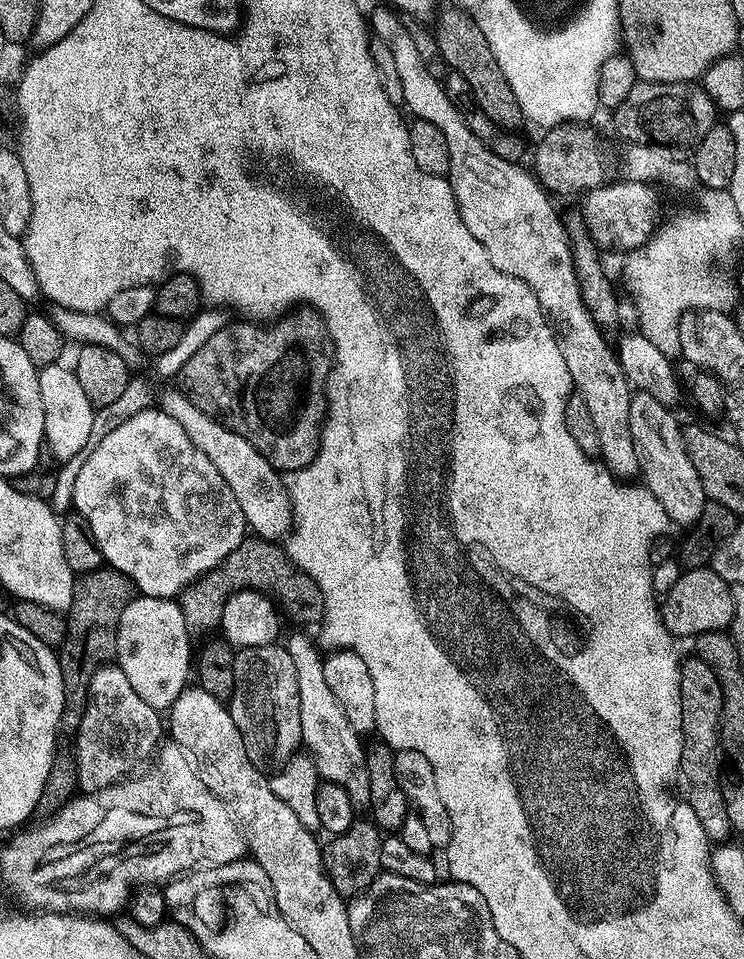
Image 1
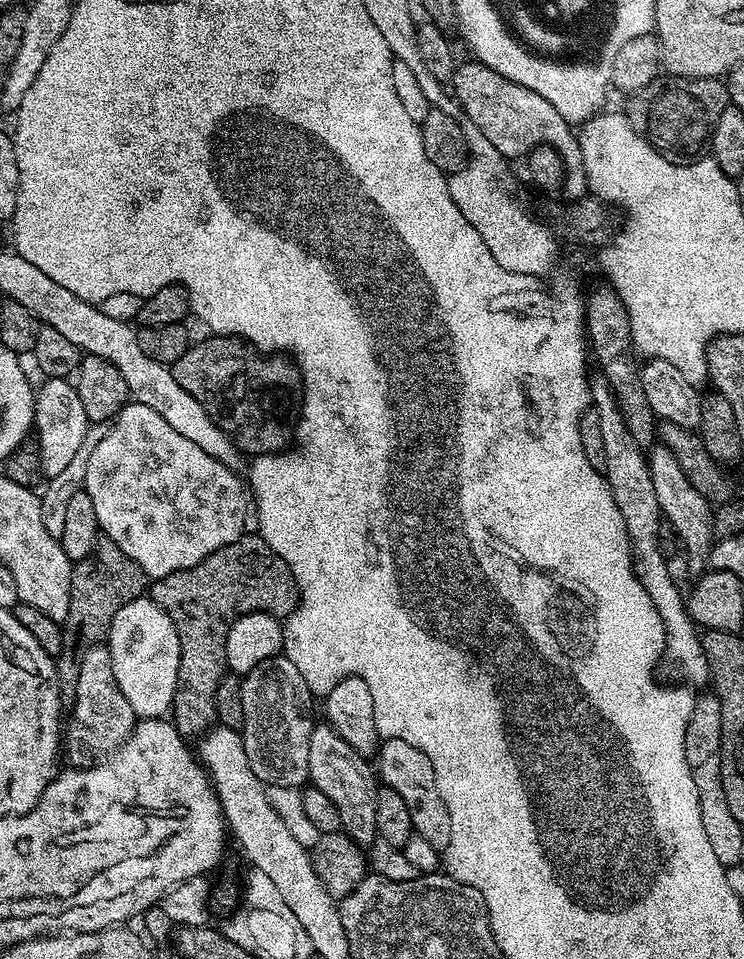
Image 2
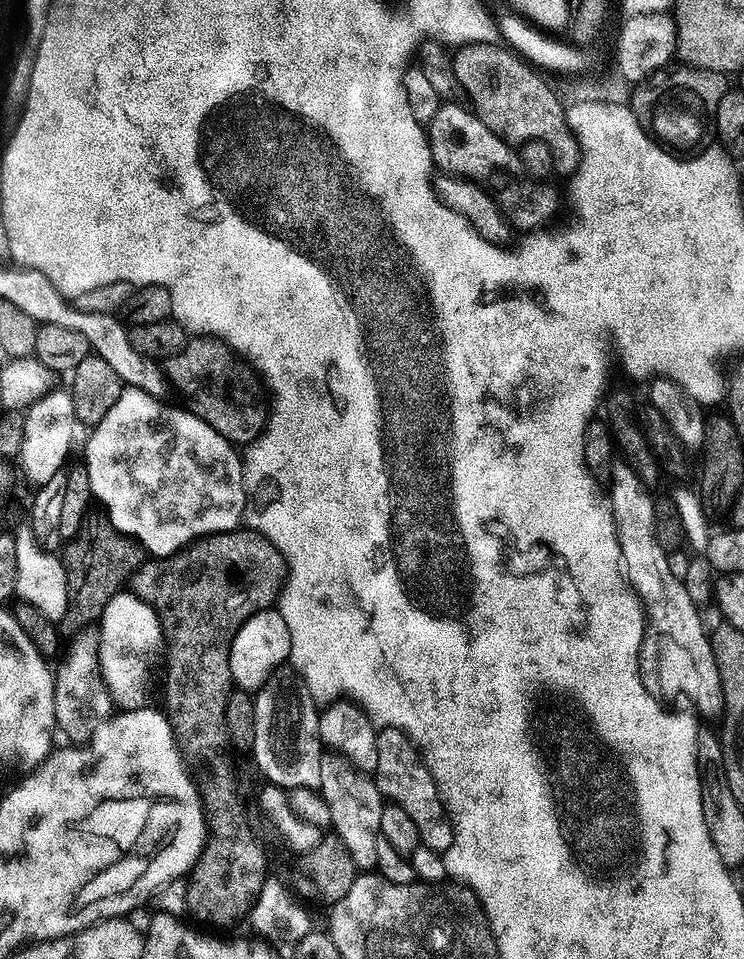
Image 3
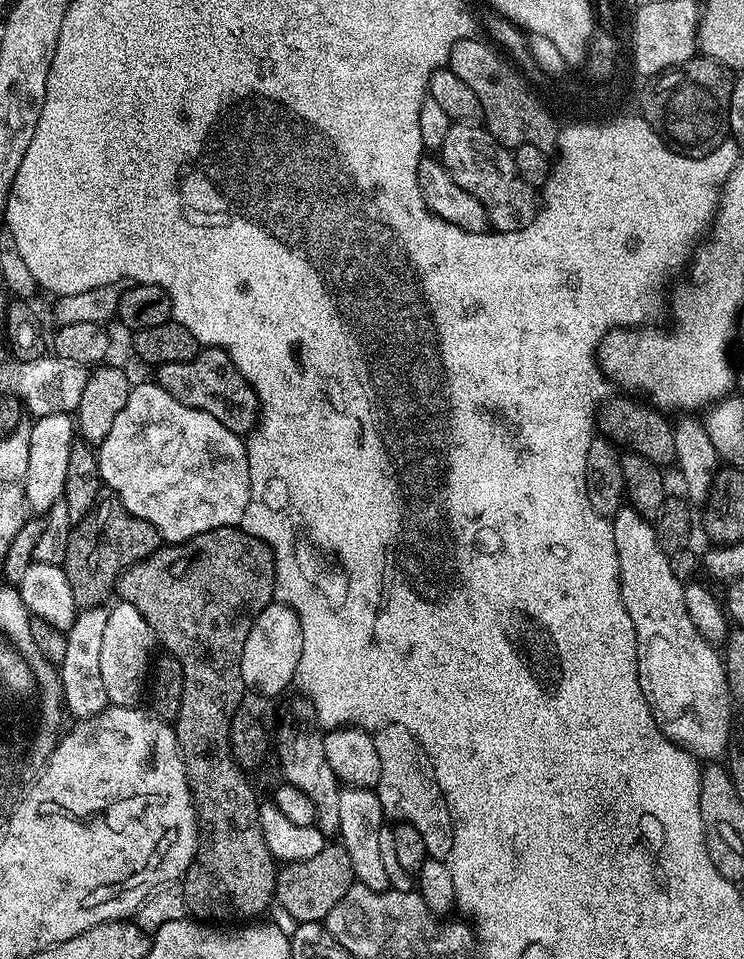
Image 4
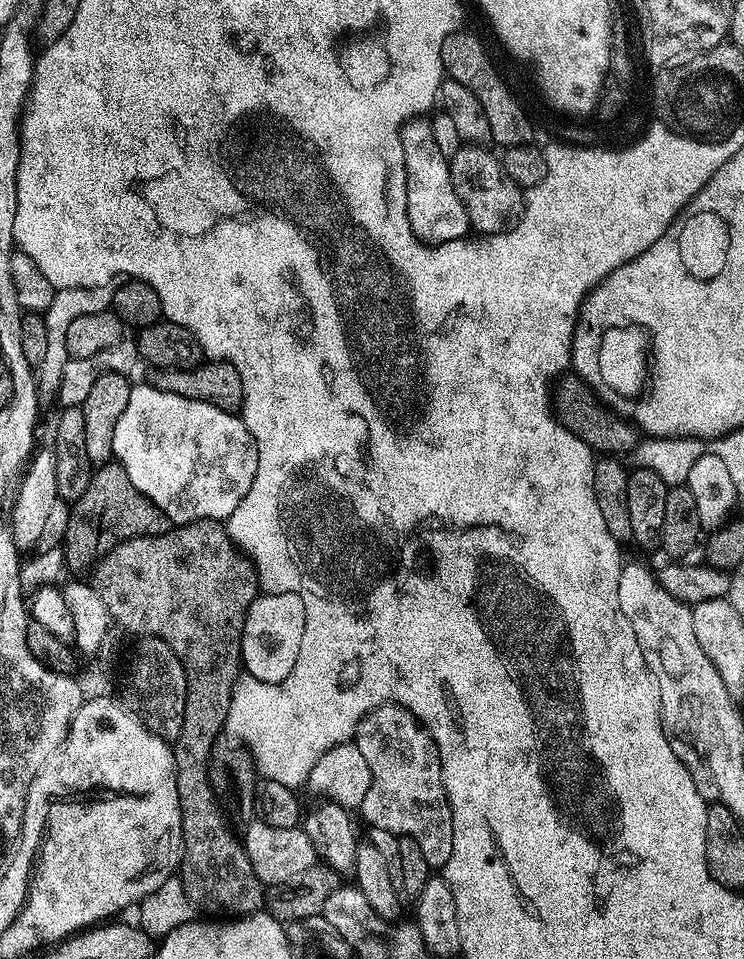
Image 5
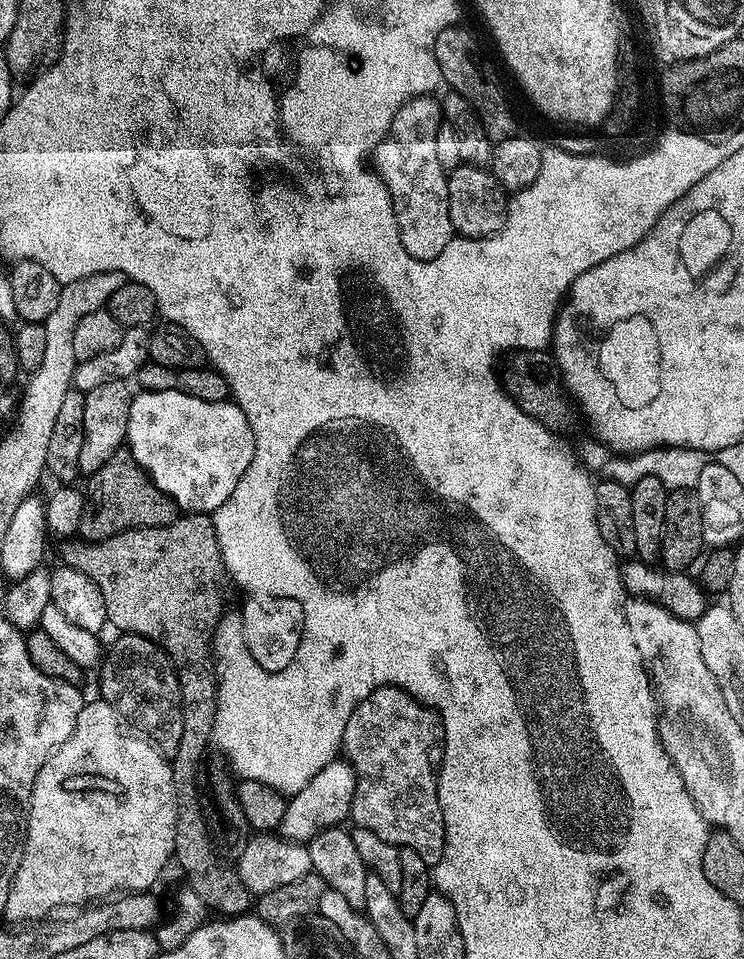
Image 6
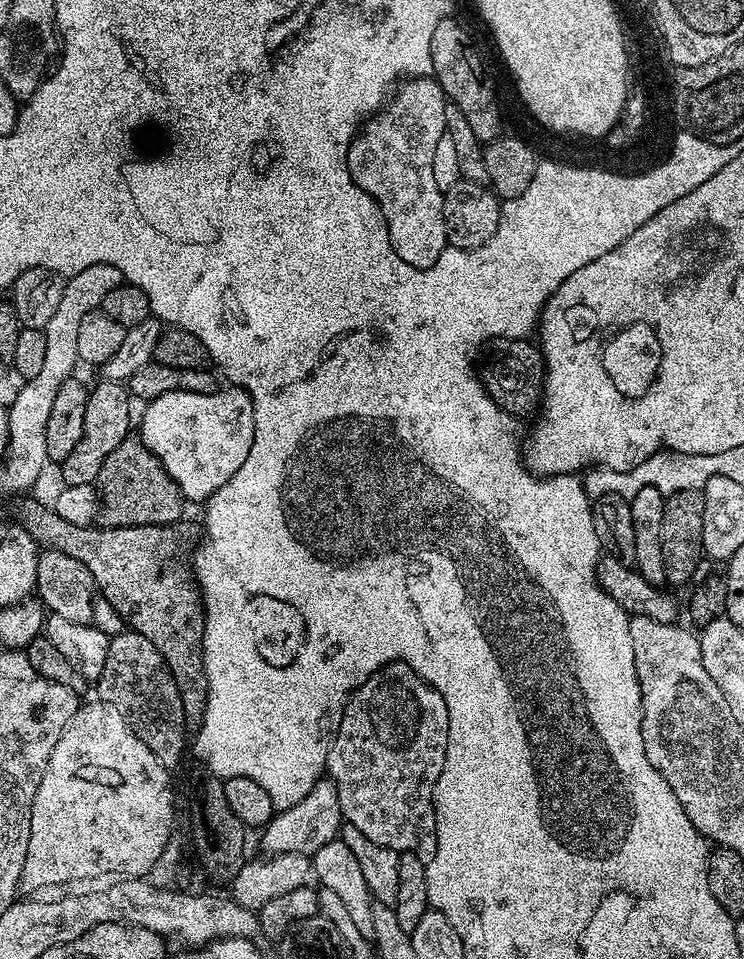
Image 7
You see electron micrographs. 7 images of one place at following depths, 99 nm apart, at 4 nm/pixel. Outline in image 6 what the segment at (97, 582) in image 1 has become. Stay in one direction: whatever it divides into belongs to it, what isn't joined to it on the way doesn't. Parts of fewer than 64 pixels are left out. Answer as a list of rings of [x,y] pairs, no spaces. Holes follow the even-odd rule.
[[[127,450],[116,452],[114,458],[110,458],[110,462],[106,462],[106,466],[102,466],[102,470],[91,473],[87,480],[86,492],[90,498],[85,499],[82,510],[82,522],[78,533],[81,541],[99,542],[131,528],[161,528],[176,521],[178,509],[172,499],[156,488],[144,469]]]

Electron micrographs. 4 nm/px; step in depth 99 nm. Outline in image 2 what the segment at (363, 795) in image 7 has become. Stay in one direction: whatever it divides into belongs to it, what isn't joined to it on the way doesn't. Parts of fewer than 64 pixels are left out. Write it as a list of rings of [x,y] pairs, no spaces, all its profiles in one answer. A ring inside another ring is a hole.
[[[390,738],[380,745],[378,759],[374,764],[381,785],[394,790],[406,802],[410,810],[412,831],[417,836],[426,838],[430,846],[444,849],[450,846],[450,810],[446,810],[446,802],[442,802],[442,794],[438,794],[438,782],[434,782],[434,766],[418,746],[410,746],[410,742],[402,742],[402,738]]]

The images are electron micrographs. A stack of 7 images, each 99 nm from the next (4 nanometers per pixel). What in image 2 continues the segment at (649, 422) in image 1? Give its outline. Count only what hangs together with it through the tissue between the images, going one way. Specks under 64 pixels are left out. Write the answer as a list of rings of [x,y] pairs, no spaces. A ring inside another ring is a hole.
[[[659,442],[653,443],[652,447],[647,449],[648,465],[650,466],[650,478],[654,478],[654,494],[658,494],[658,506],[663,519],[671,524],[676,532],[679,543],[688,558],[688,571],[693,577],[699,578],[704,575],[709,567],[708,555],[712,552],[714,535],[712,533],[712,513],[710,502],[682,474],[682,466],[666,450],[666,446]]]

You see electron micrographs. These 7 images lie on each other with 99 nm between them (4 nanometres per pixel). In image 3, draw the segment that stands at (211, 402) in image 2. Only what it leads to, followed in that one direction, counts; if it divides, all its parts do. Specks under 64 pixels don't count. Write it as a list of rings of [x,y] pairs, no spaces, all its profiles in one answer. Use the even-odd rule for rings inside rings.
[[[196,336],[189,339],[182,354],[174,354],[174,358],[163,361],[162,367],[169,385],[185,400],[181,401],[188,411],[205,420],[231,444],[247,446],[260,437],[270,411],[269,405],[264,405],[265,389],[257,373],[246,371],[241,357],[227,344],[211,336]]]

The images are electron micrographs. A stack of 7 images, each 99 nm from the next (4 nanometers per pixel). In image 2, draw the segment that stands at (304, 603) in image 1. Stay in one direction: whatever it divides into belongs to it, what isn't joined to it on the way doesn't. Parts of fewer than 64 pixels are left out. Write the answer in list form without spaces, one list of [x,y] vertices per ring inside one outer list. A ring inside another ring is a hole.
[[[245,534],[239,540],[214,550],[214,554],[210,554],[194,566],[183,568],[174,574],[166,574],[160,580],[152,580],[150,599],[158,606],[162,606],[162,610],[166,610],[166,614],[170,614],[170,622],[174,622],[174,626],[178,630],[180,687],[174,694],[170,709],[176,729],[185,738],[191,738],[191,736],[200,738],[218,720],[216,695],[222,678],[229,671],[226,658],[226,638],[230,634],[230,626],[236,617],[245,616],[248,612],[266,612],[270,616],[286,618],[296,609],[298,593],[296,579],[290,566],[286,566],[286,562],[282,562],[282,558],[278,558],[278,554],[274,554],[274,550],[270,550],[270,546],[266,546],[266,542],[261,536]]]

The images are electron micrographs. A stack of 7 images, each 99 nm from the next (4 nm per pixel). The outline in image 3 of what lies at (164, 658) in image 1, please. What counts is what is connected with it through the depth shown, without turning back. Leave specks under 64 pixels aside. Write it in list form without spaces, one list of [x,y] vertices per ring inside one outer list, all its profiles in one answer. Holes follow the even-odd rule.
[[[121,590],[114,594],[114,598],[110,598],[110,602],[106,602],[104,607],[104,612],[100,615],[98,621],[98,627],[100,627],[100,632],[98,631],[98,658],[100,659],[100,673],[102,678],[106,682],[108,687],[108,693],[112,696],[113,705],[117,709],[129,712],[130,710],[138,710],[139,708],[145,707],[149,703],[148,691],[152,688],[152,667],[159,662],[160,656],[162,660],[162,653],[165,651],[166,645],[164,643],[164,631],[160,625],[160,619],[158,618],[155,611],[150,606],[146,606],[146,602],[142,602],[142,598],[138,598],[131,590]]]

